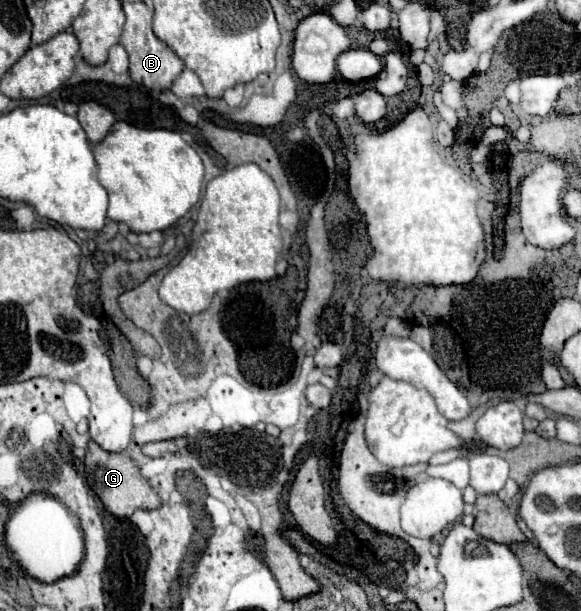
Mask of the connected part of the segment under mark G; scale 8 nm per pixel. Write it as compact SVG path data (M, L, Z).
M90 442L84 464L86 464L88 486L98 494L98 498L102 500L102 504L106 506L106 510L110 514L114 514L118 518L128 518L138 508L154 510L160 506L160 496L152 490L152 486L140 474L140 468L134 464L134 460L130 456L106 452L96 442Z

